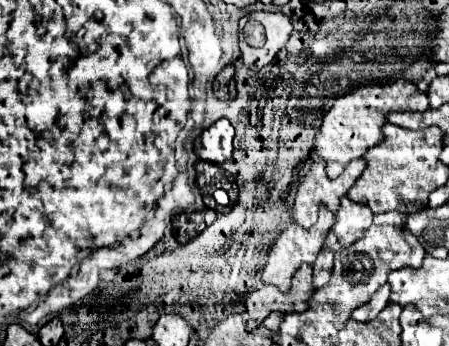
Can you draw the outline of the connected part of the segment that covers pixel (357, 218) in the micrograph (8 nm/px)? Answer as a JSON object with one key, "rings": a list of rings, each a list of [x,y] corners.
{"rings":[[[342,197],[342,203],[350,203],[350,205],[344,205],[344,209],[340,209],[340,213],[344,213],[344,211],[348,211],[348,213],[344,213],[344,217],[336,215],[336,223],[330,229],[330,233],[324,241],[324,247],[322,247],[322,249],[332,249],[334,255],[336,255],[336,251],[354,245],[362,237],[366,227],[372,223],[372,213],[364,203],[356,203],[348,197]]]}

